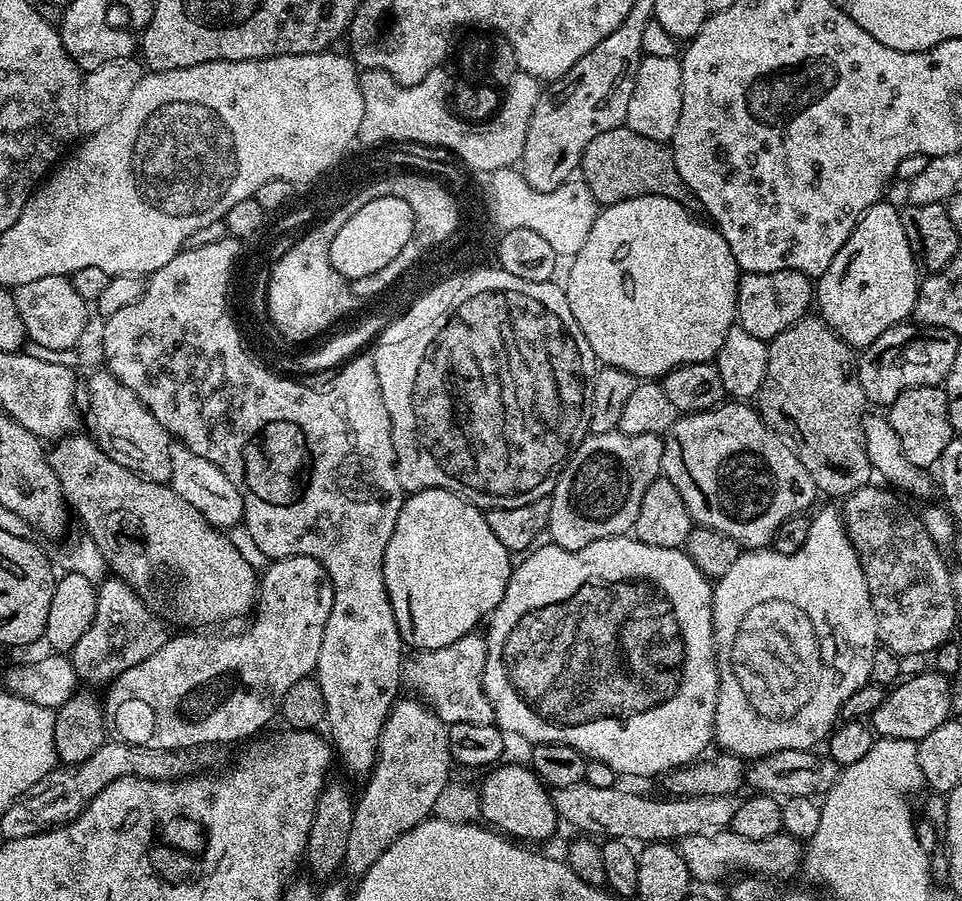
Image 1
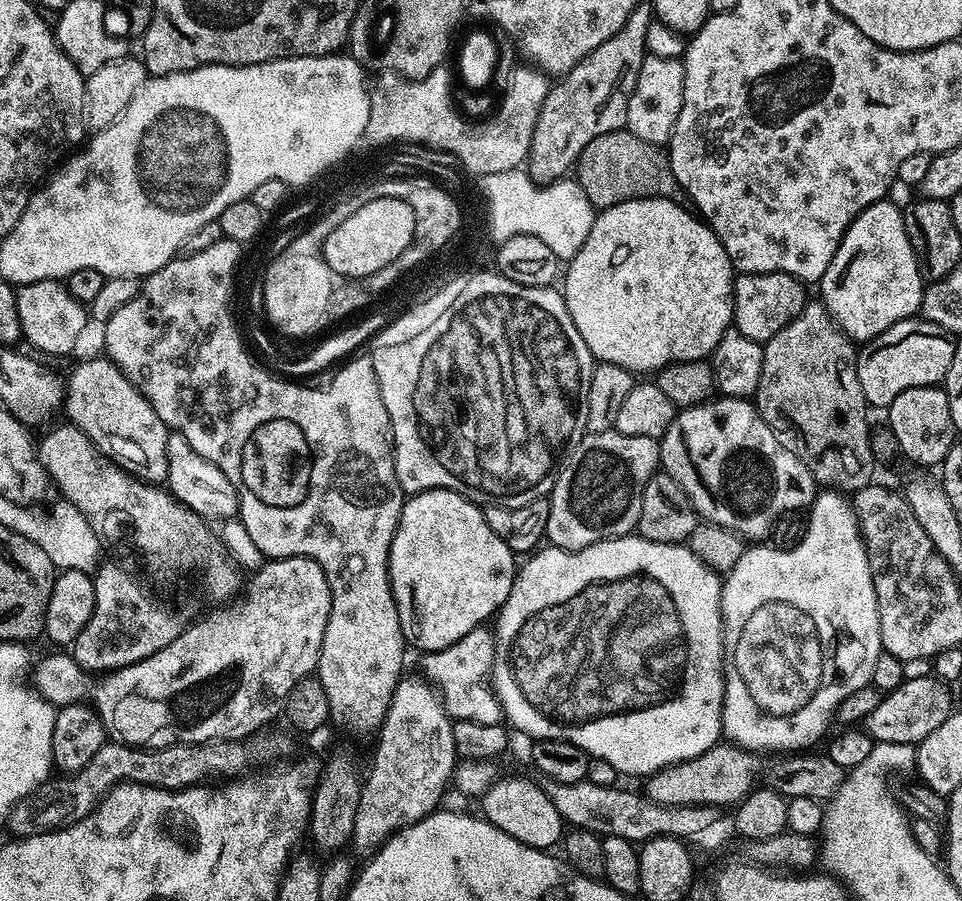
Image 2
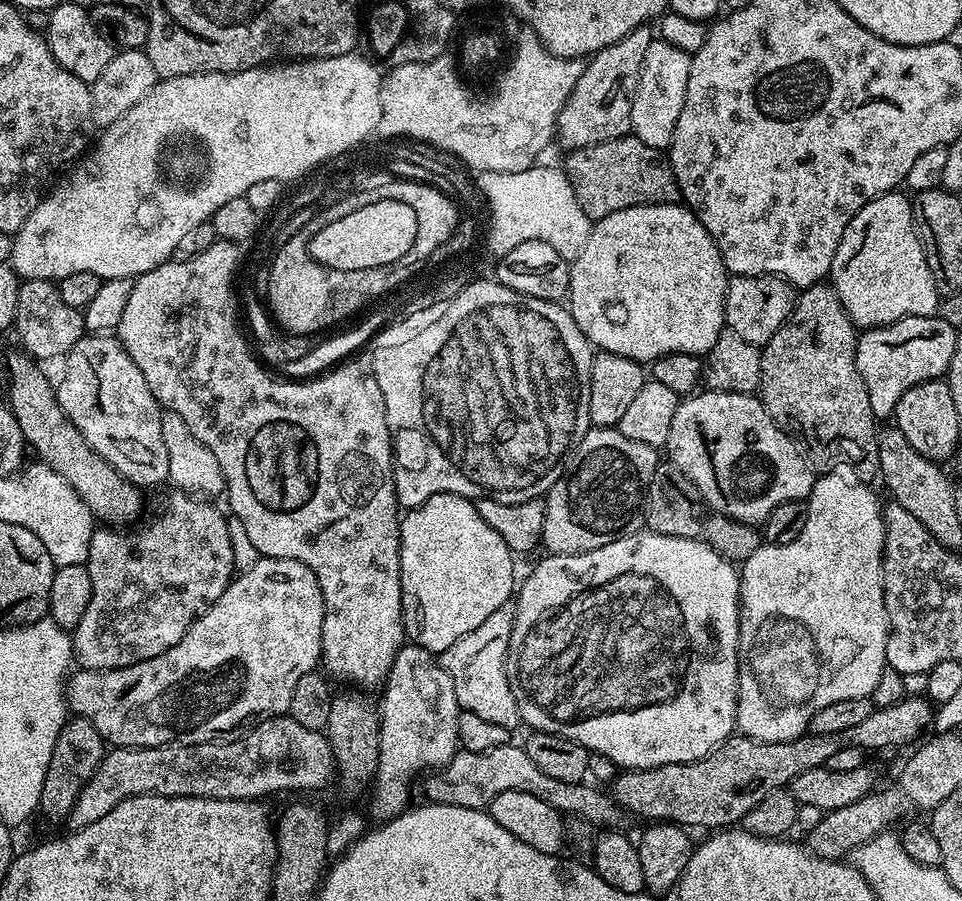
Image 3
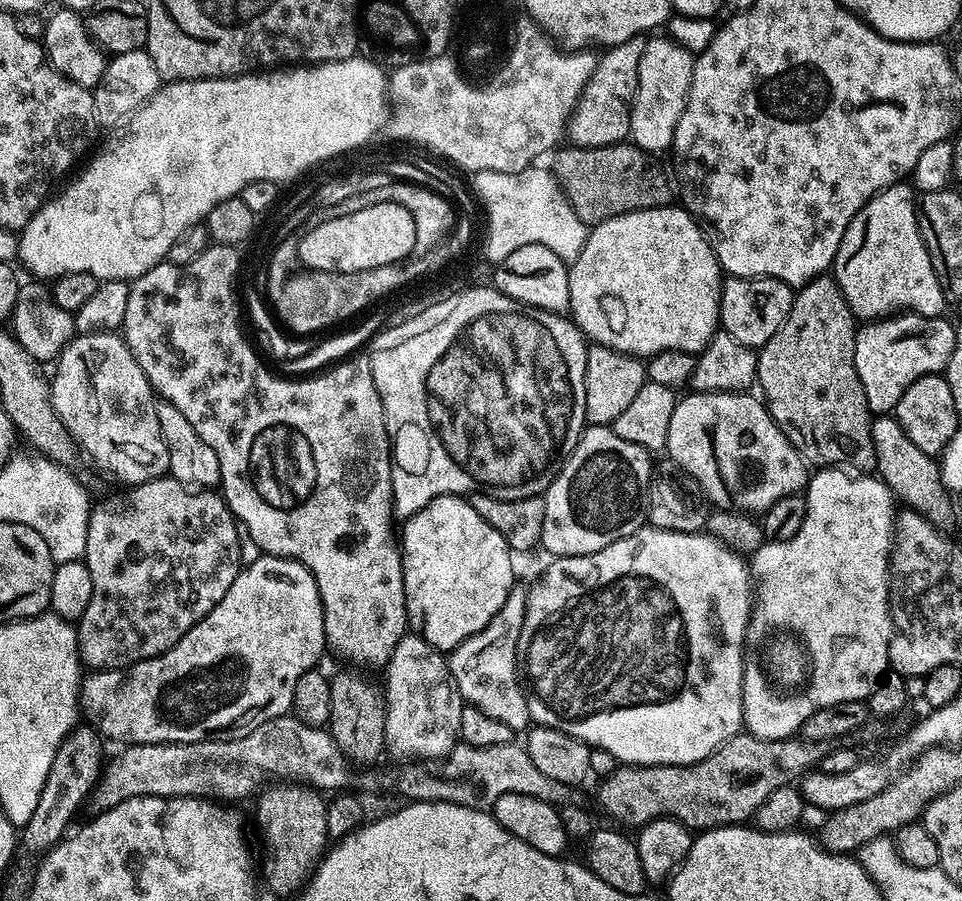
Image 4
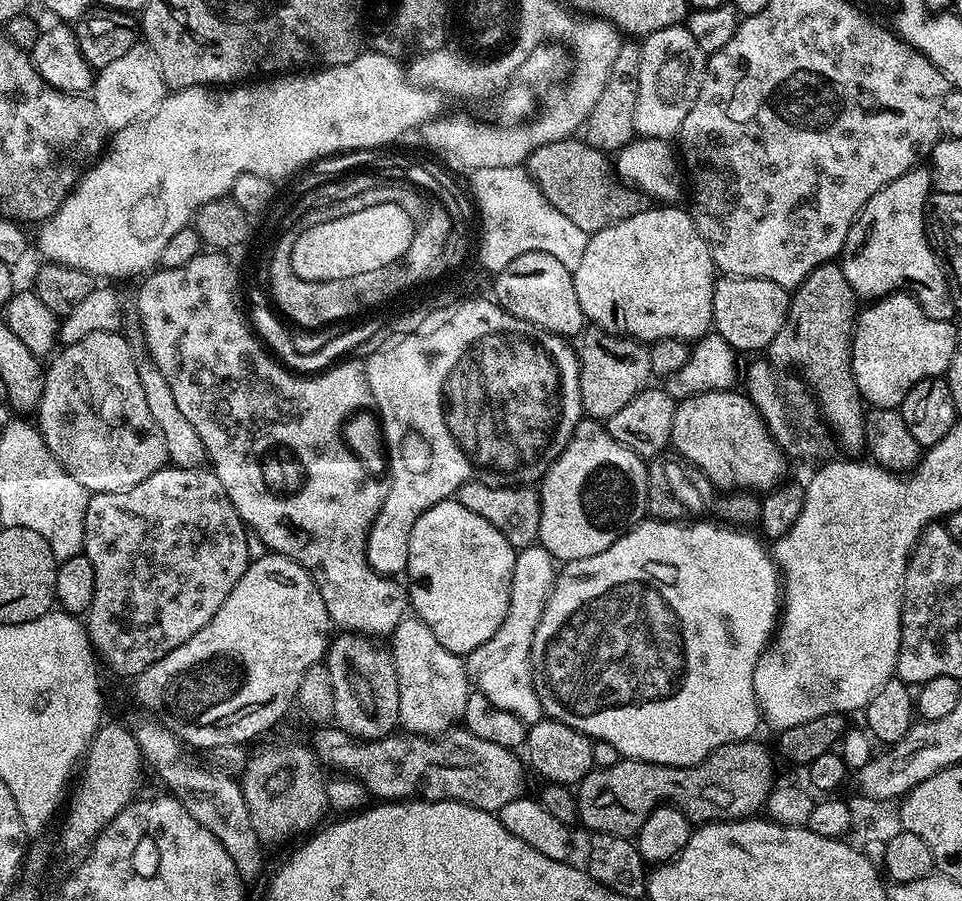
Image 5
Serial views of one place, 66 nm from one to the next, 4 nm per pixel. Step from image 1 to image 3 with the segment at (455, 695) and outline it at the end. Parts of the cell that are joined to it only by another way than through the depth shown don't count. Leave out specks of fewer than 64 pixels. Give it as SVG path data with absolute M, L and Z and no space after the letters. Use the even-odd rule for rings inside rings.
M511 603L504 604L494 610L494 614L490 614L490 618L478 626L478 630L470 630L470 634L458 638L454 646L438 656L440 665L446 674L450 674L450 682L454 682L454 694L461 709L509 730L515 730L522 724L518 702L512 693L513 686L508 680L508 647L515 617L515 607Z

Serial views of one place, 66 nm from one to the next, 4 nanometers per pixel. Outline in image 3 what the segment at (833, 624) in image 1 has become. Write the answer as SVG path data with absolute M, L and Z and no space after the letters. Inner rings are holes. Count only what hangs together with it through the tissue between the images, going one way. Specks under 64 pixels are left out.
M824 474L813 483L812 494L806 501L806 526L802 534L789 544L761 543L748 560L743 561L740 573L740 637L738 638L738 686L736 687L736 728L752 740L762 742L786 742L796 740L808 732L808 723L822 706L830 702L842 702L846 698L871 697L878 678L886 667L886 642L888 641L888 615L884 605L880 563L884 557L884 517L882 500L871 492L864 482L843 480L840 474Z

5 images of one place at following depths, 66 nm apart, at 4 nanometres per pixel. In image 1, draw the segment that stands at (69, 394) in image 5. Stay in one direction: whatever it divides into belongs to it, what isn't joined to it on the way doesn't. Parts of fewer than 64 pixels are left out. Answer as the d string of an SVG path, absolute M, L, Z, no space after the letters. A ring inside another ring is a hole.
M101 370L89 378L88 412L92 415L91 435L100 449L103 452L108 452L110 458L114 458L114 462L118 462L118 466L126 466L126 470L144 476L150 482L168 484L171 481L170 450L174 443L173 437L168 435L162 422L158 422L158 418L154 418L154 414L150 414L150 410L146 410L146 406L142 406L140 399L126 386L122 386L122 382L118 382L118 378L114 378L111 372Z

